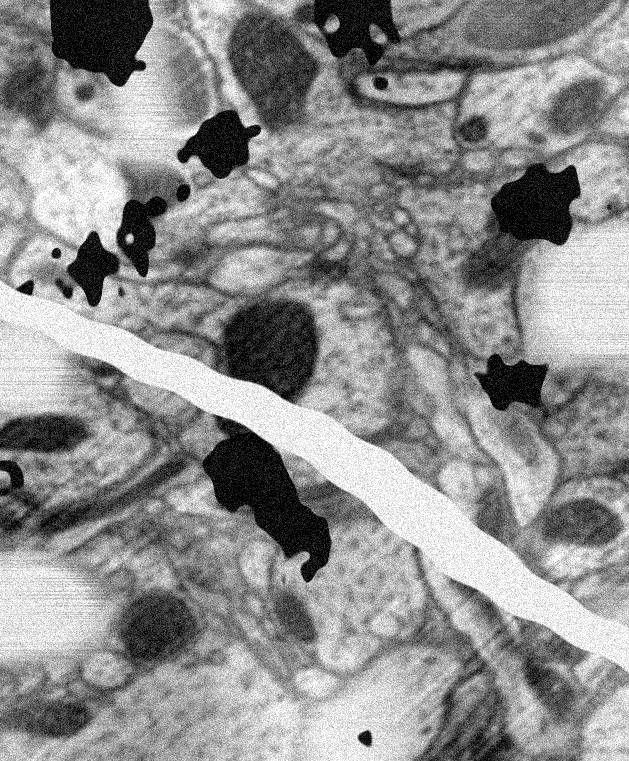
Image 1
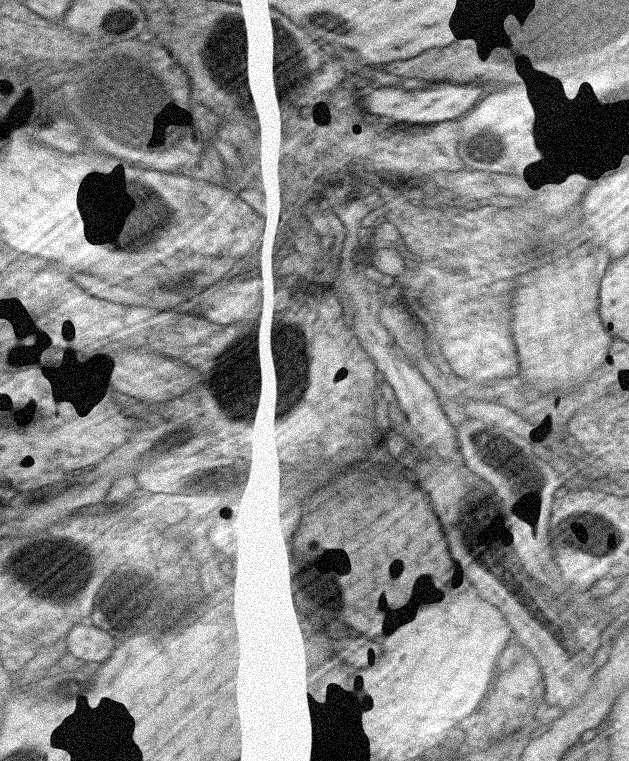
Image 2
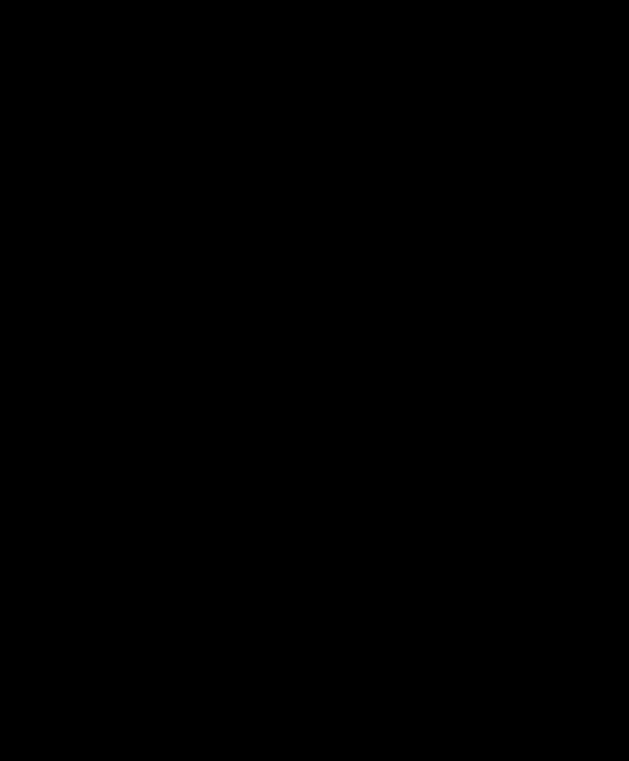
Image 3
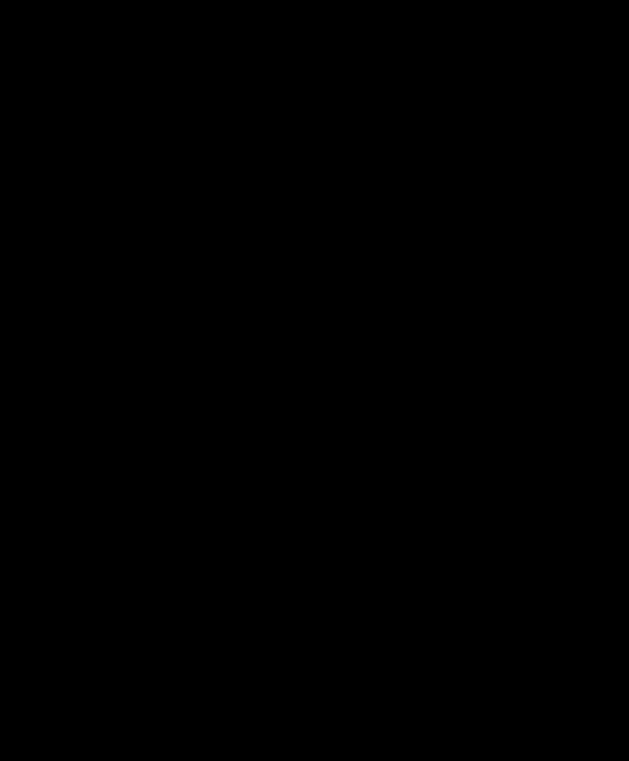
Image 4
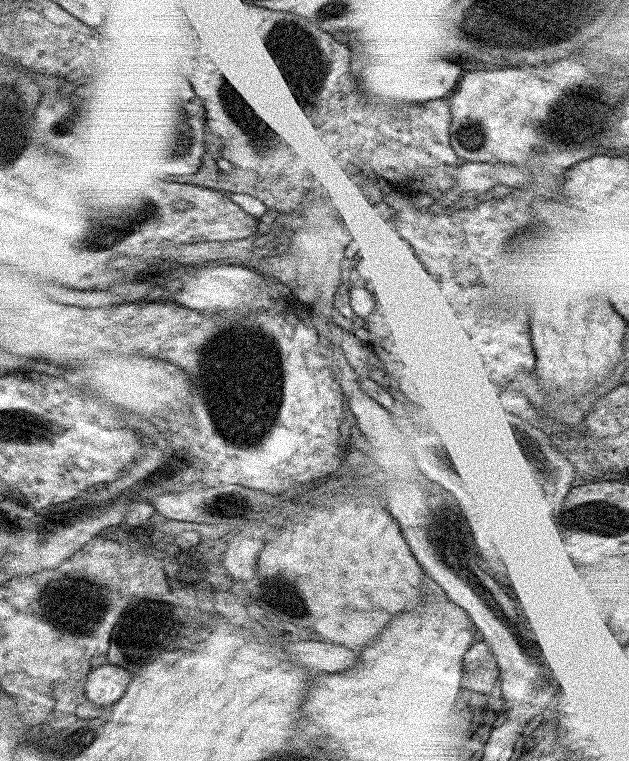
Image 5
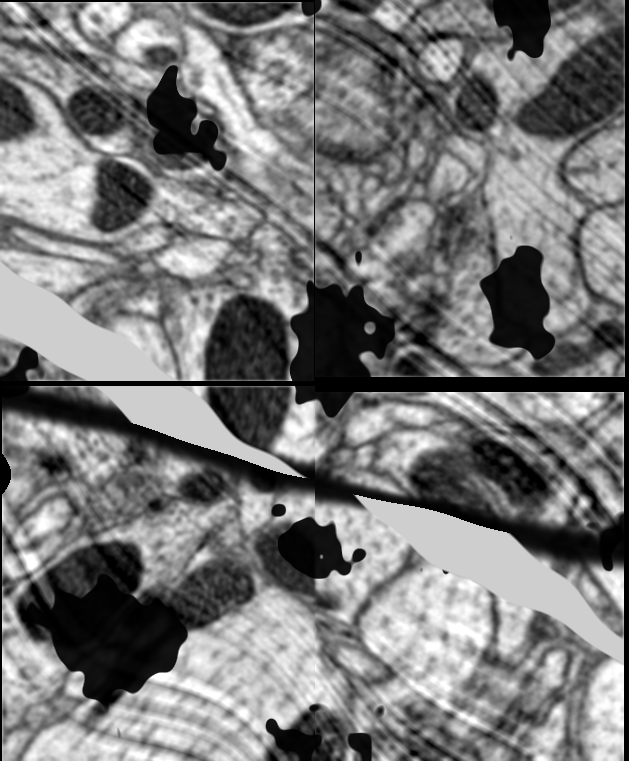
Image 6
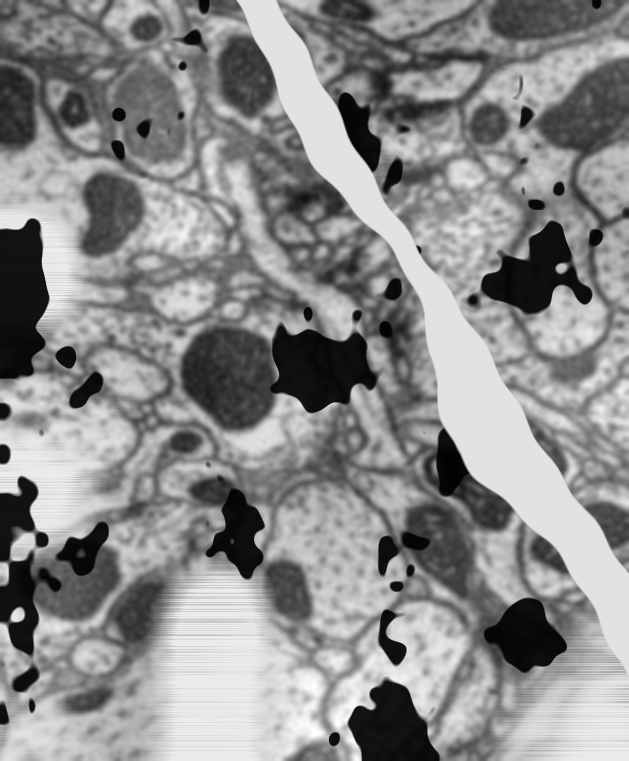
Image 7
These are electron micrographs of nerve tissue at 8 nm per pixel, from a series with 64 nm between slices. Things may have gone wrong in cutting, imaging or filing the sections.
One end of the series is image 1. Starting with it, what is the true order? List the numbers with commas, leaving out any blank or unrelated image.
1, 5, 2, 7, 6

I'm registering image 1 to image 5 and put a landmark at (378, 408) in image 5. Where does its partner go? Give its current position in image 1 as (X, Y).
(435, 357)

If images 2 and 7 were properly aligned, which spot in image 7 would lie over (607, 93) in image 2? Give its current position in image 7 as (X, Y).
(600, 70)

